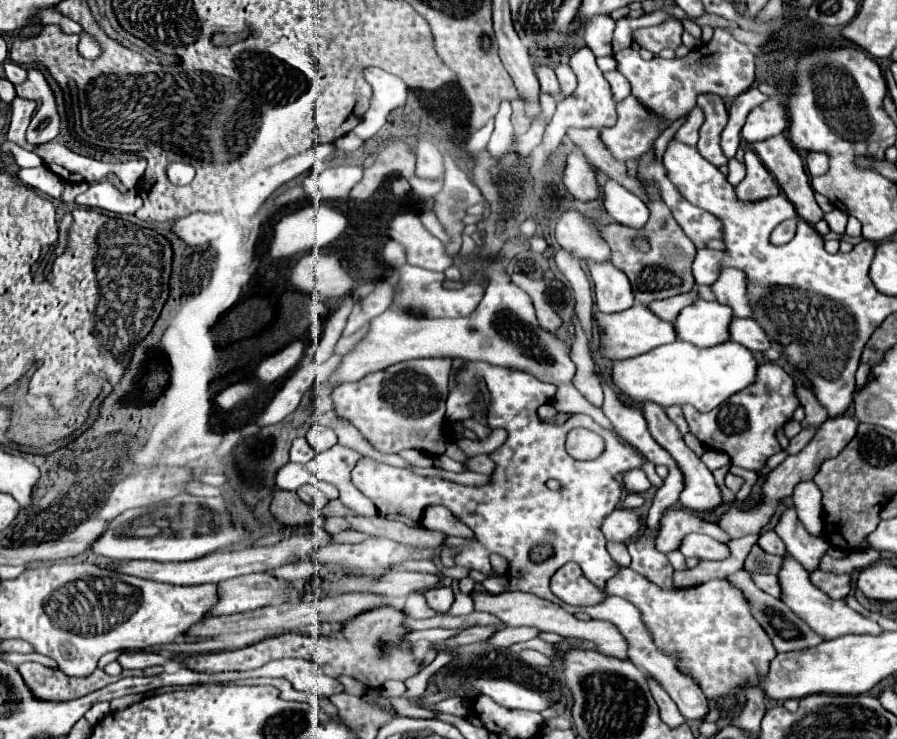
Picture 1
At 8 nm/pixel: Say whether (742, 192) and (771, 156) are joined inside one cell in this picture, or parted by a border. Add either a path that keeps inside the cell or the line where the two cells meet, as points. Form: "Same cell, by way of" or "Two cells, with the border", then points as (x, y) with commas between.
Two cells, with the border (752, 144), (755, 153), (757, 153), (763, 165), (777, 180), (782, 192)

